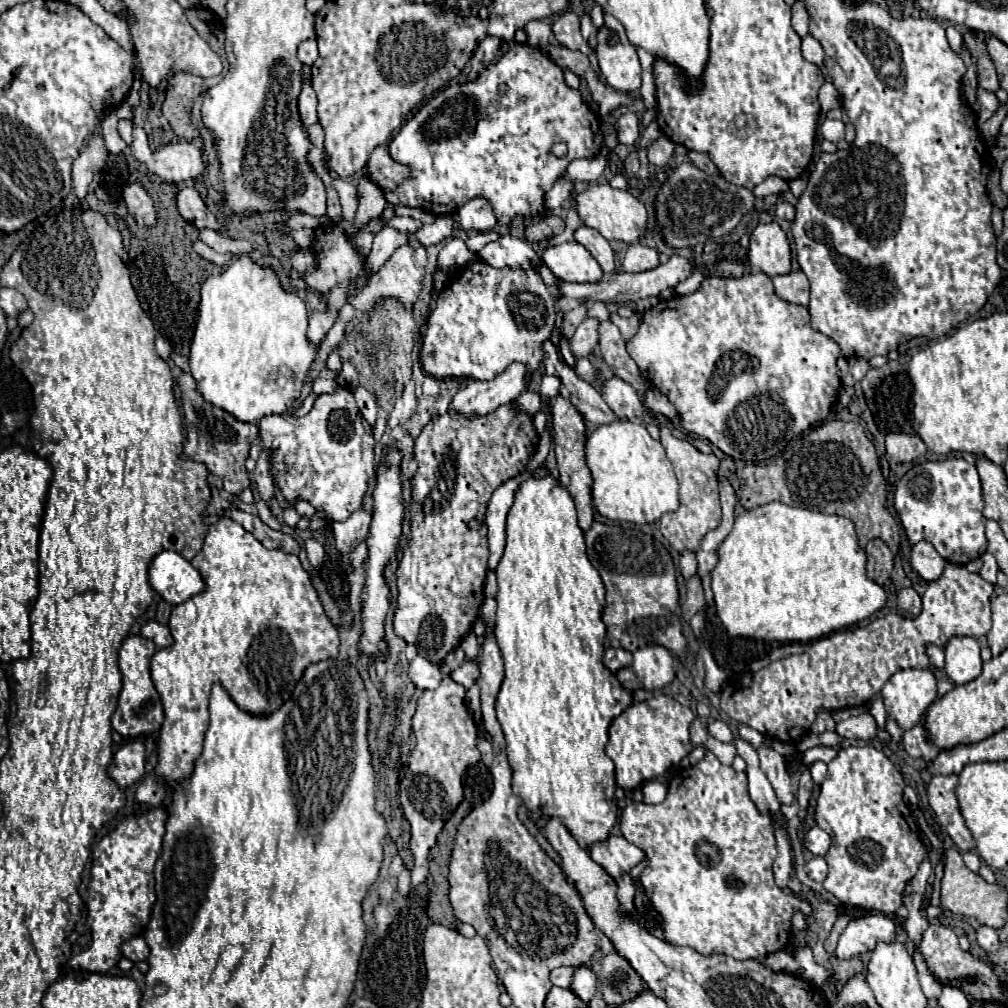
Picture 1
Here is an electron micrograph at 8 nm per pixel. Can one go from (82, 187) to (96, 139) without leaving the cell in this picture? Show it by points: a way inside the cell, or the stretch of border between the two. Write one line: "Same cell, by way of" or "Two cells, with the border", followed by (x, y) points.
Same cell, by way of (84, 163)

